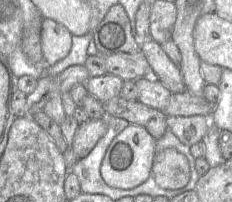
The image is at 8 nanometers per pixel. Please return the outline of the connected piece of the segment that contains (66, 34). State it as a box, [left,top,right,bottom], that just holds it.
[41,18,72,66]

